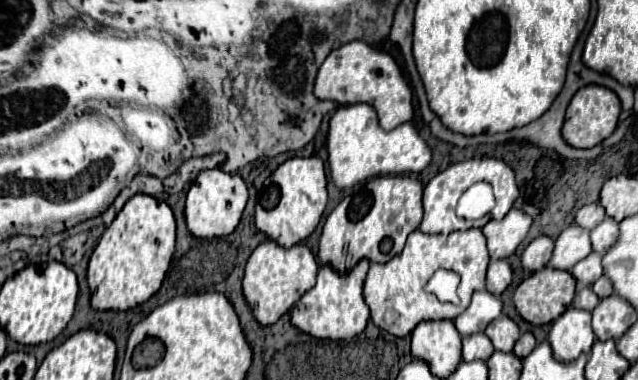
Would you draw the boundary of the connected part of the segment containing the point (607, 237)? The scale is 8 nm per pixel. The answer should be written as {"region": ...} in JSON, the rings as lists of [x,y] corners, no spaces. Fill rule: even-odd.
{"region":[[[605,217],[593,231],[591,231],[591,243],[593,243],[593,251],[605,255],[609,251],[609,247],[615,245],[619,237],[619,223],[611,217]]]}

